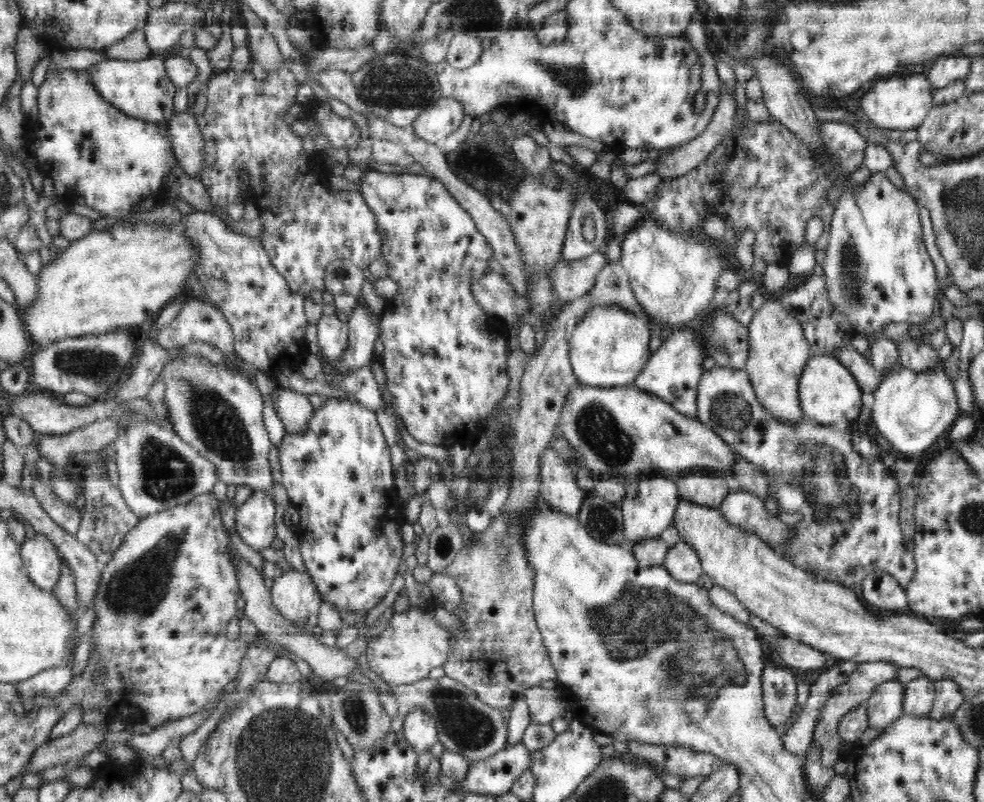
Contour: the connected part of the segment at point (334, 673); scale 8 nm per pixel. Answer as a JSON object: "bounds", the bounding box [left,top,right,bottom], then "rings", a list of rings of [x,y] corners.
{"bounds":[231,552,359,681],"rings":[[[233,552],[233,555],[235,556],[231,560],[236,565],[238,583],[241,589],[240,595],[246,601],[245,617],[254,623],[259,634],[263,634],[263,637],[270,643],[281,645],[287,650],[291,650],[293,655],[306,660],[313,672],[321,676],[324,681],[333,681],[339,676],[347,676],[359,670],[357,661],[352,660],[345,650],[339,650],[336,645],[326,646],[320,642],[318,633],[304,633],[302,627],[289,624],[288,620],[285,620],[273,606],[271,592],[266,589],[265,578],[262,574],[258,573],[258,570],[251,564],[248,564],[241,554]]]}

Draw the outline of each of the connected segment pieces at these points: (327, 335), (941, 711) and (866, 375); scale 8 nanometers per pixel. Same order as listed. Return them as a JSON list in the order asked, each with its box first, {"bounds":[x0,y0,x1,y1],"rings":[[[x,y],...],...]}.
[{"bounds":[317,314,348,360],"rings":[[[323,314],[317,322],[317,337],[321,352],[329,360],[340,359],[348,348],[348,325],[337,315]]]},{"bounds":[928,678,965,720],"rings":[[[940,678],[935,681],[935,701],[930,707],[928,717],[933,720],[950,719],[953,710],[956,710],[965,700],[963,691],[957,685],[957,682],[949,678]]]},{"bounds":[834,348,883,394],"rings":[[[840,348],[840,350],[836,350],[834,357],[848,368],[863,392],[872,394],[879,388],[883,376],[876,367],[870,364],[864,354],[853,348]]]}]

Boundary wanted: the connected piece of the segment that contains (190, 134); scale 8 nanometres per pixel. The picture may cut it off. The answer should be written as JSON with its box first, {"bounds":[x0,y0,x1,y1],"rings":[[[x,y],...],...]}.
{"bounds":[168,113,206,180],"rings":[[[174,113],[169,121],[168,130],[176,160],[183,166],[187,176],[200,180],[200,172],[204,168],[206,154],[202,133],[200,133],[195,116],[187,113],[182,115]]]}

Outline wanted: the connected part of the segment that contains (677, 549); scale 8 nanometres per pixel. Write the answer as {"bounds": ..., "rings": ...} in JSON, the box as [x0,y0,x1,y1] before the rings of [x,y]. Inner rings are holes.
{"bounds":[662,538,703,584],"rings":[[[682,538],[668,549],[662,565],[674,579],[683,584],[696,584],[703,574],[698,553]]]}

